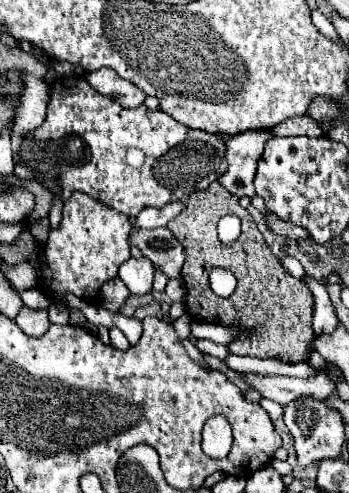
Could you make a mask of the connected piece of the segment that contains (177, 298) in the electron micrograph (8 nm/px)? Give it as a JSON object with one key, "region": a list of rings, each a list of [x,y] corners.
{"region":[[[181,278],[169,280],[169,284],[167,284],[167,288],[165,288],[165,294],[169,296],[171,302],[183,302],[183,300],[185,300],[185,286],[183,286]]]}

